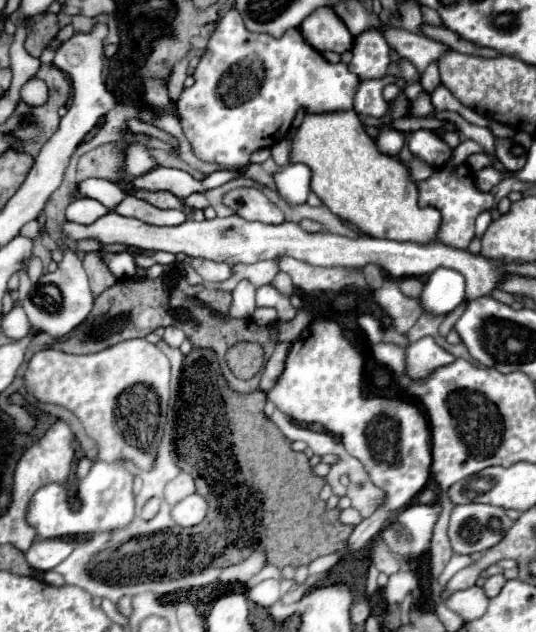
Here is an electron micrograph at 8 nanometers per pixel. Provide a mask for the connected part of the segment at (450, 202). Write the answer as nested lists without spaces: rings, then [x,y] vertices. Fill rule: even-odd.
[[[460,165],[456,169],[438,167],[434,175],[428,181],[418,183],[420,187],[420,205],[432,205],[440,209],[442,213],[442,225],[438,231],[438,241],[456,247],[456,249],[468,249],[470,241],[474,239],[474,221],[482,211],[488,211],[494,207],[494,195],[484,193],[474,183],[474,173],[470,167]]]

